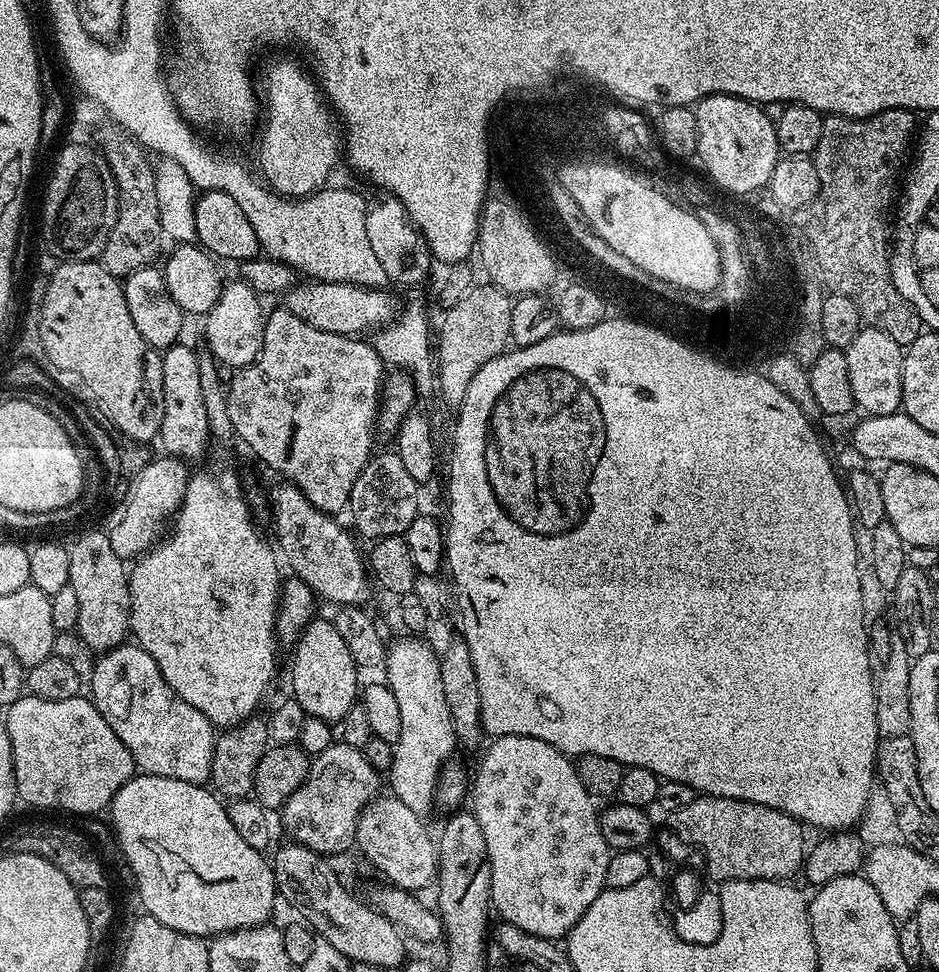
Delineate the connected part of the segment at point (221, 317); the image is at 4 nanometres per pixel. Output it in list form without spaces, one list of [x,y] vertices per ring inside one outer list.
[[[233,280],[233,284],[225,283],[221,287],[218,302],[206,313],[203,321],[204,336],[208,339],[209,350],[213,352],[209,353],[228,370],[245,368],[256,361],[262,346],[266,319],[265,309],[260,309],[261,297],[258,293],[245,280]]]

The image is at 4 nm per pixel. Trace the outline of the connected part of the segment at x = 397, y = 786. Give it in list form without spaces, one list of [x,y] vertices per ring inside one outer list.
[[[408,638],[412,640],[396,640],[387,645],[384,662],[382,665],[383,679],[388,688],[394,694],[394,699],[398,701],[398,710],[402,710],[402,734],[400,741],[392,745],[393,762],[386,780],[392,783],[391,795],[396,796],[410,810],[424,814],[428,807],[433,807],[434,795],[436,792],[436,782],[441,775],[442,769],[452,748],[457,747],[456,735],[452,729],[452,719],[450,710],[446,710],[446,694],[442,694],[442,682],[440,681],[440,662],[437,653],[432,653],[432,648],[428,644],[423,644],[420,638]]]

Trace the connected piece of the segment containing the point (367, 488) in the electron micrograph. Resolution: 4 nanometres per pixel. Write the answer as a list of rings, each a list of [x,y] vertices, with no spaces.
[[[388,450],[384,454],[373,455],[351,488],[348,514],[351,514],[356,526],[355,535],[360,538],[365,536],[368,542],[403,536],[410,523],[420,514],[418,491],[416,480],[407,473],[406,466],[395,451]]]

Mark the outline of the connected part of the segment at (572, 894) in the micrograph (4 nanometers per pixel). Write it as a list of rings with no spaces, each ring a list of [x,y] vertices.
[[[498,736],[491,741],[488,749],[483,749],[484,757],[480,760],[480,769],[476,772],[476,781],[472,784],[472,805],[470,811],[478,818],[478,826],[482,828],[482,838],[486,838],[486,850],[488,851],[488,865],[492,871],[492,902],[491,907],[500,915],[503,923],[512,925],[519,932],[528,936],[537,936],[543,940],[559,941],[567,937],[573,926],[590,910],[594,898],[598,898],[606,885],[606,866],[610,849],[606,838],[602,838],[600,829],[600,817],[598,808],[595,808],[594,797],[588,793],[586,786],[582,786],[582,778],[578,778],[575,763],[564,753],[559,752],[554,746],[542,742],[538,738],[526,738],[525,736]]]

